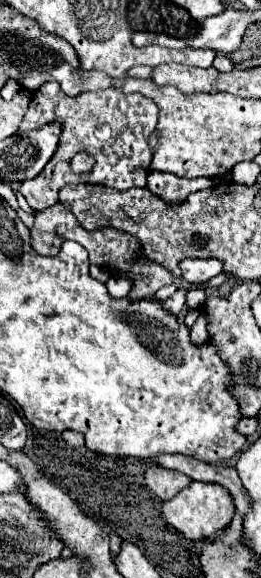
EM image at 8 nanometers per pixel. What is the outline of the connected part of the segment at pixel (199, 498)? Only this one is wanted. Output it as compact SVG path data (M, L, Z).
M191 482L173 500L163 504L165 522L177 528L189 540L213 540L225 526L229 526L233 512L235 506L231 494L223 486L209 482Z

